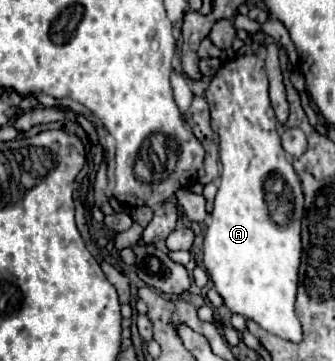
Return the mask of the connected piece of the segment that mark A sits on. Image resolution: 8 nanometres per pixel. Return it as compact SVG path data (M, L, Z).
M255 54L237 56L225 62L213 76L205 98L211 110L211 126L219 134L219 158L221 158L221 180L215 196L211 224L205 232L203 242L203 264L215 290L221 294L225 306L247 320L257 322L267 332L301 342L301 322L295 316L295 294L297 294L297 270L301 262L301 218L303 218L303 192L299 176L291 162L285 158L281 138L277 132L277 118L269 104L269 82L265 62Z

